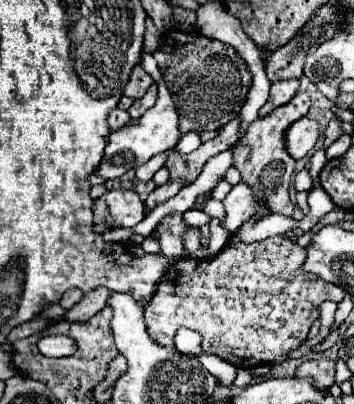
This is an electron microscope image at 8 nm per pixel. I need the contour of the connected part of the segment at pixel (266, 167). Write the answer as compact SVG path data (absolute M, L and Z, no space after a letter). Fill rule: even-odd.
M296 95L290 103L286 103L284 107L278 107L268 117L256 119L248 127L244 139L240 139L238 145L234 147L234 165L238 167L242 181L252 189L256 203L260 207L264 207L264 213L252 215L250 221L260 221L272 213L280 213L286 217L294 215L294 203L288 197L288 187L290 187L290 177L292 177L296 161L288 155L288 151L284 147L284 131L296 119L304 117L310 107L311 101L308 95Z

